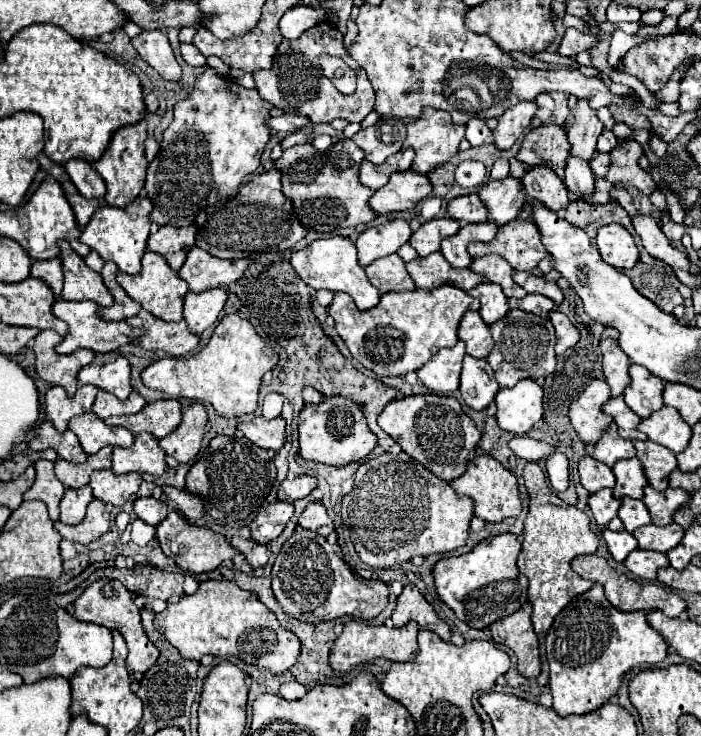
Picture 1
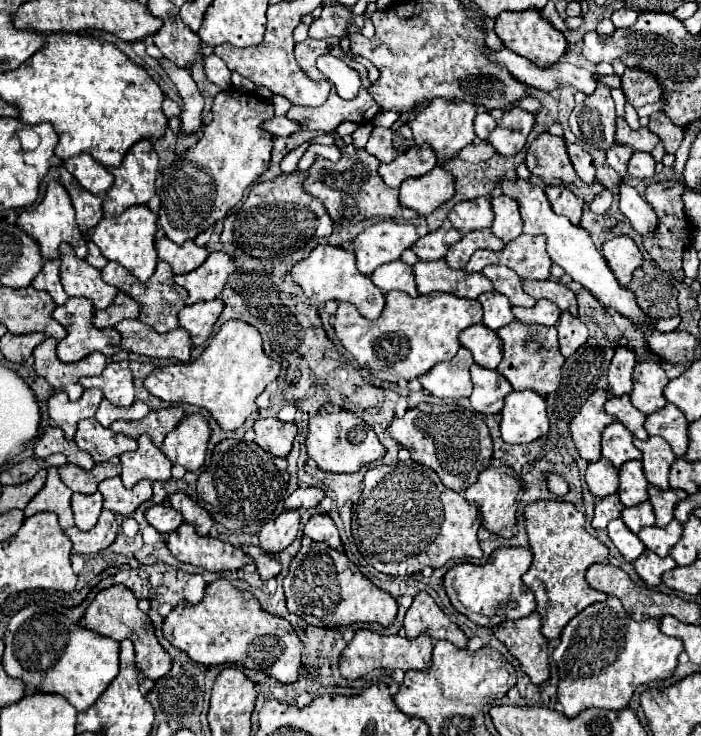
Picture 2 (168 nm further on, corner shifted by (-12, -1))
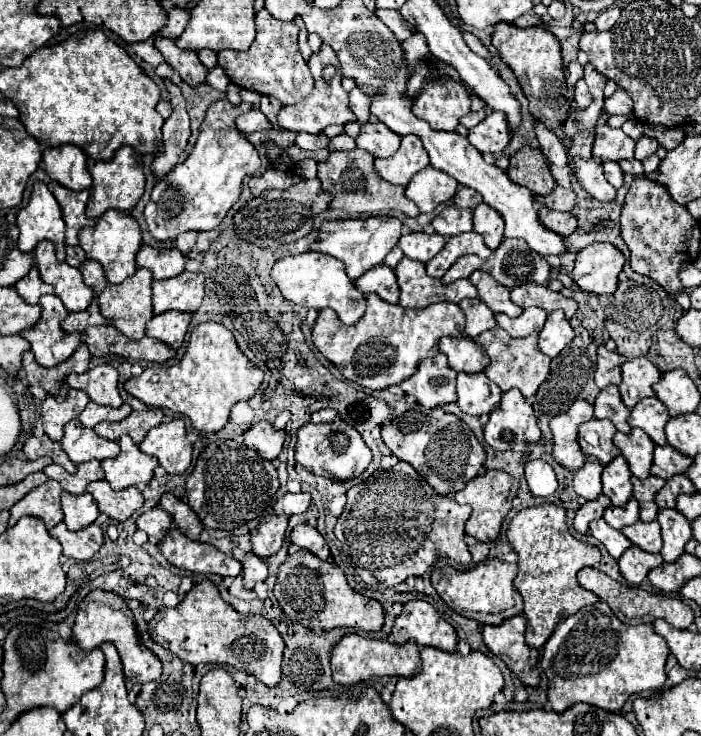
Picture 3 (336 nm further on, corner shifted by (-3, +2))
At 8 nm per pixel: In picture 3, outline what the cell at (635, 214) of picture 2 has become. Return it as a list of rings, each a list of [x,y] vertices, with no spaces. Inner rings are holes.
[[[575,157],[571,163],[573,163],[575,179],[591,197],[595,197],[599,201],[615,199],[617,191],[615,191],[615,187],[611,187],[611,183],[607,183],[601,163],[597,163],[595,159],[581,159],[581,157]]]

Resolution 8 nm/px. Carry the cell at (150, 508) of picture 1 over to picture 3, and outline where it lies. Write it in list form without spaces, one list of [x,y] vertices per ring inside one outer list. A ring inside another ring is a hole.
[[[155,507],[151,511],[145,511],[139,519],[137,519],[137,527],[141,531],[145,531],[149,537],[155,537],[155,539],[163,539],[165,533],[171,529],[171,515],[163,513],[161,507]]]

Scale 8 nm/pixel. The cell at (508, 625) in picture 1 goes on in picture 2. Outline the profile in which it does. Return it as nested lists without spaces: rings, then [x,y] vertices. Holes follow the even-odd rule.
[[[532,612],[526,618],[502,622],[494,632],[496,638],[506,644],[510,654],[520,660],[522,670],[534,684],[542,684],[550,676],[548,638],[540,628],[540,614]]]

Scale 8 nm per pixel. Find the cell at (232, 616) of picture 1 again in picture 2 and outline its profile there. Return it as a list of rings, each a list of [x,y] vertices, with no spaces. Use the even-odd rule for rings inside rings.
[[[226,578],[214,580],[212,584],[206,586],[206,594],[198,604],[180,604],[176,606],[166,618],[164,618],[164,638],[168,642],[172,642],[172,646],[176,646],[178,650],[186,652],[190,656],[190,660],[200,662],[200,664],[242,664],[250,670],[260,670],[264,674],[268,674],[270,678],[282,682],[282,684],[290,684],[298,680],[300,668],[302,668],[302,650],[304,644],[298,638],[296,630],[290,626],[288,620],[284,620],[282,616],[270,614],[266,612],[260,602],[246,590],[238,590],[234,588]]]

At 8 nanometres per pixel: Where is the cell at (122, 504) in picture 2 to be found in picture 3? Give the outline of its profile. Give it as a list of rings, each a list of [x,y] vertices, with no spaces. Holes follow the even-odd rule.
[[[95,481],[87,491],[99,503],[99,511],[113,521],[127,521],[143,505],[143,495],[137,487],[113,491],[105,481]]]

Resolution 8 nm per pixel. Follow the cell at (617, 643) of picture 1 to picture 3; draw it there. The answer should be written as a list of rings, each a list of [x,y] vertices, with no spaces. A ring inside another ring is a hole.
[[[597,601],[559,623],[543,645],[541,669],[549,679],[547,697],[553,711],[561,713],[575,703],[589,703],[619,713],[631,695],[663,687],[667,657],[667,643],[655,635],[653,625],[621,623],[605,601]]]

